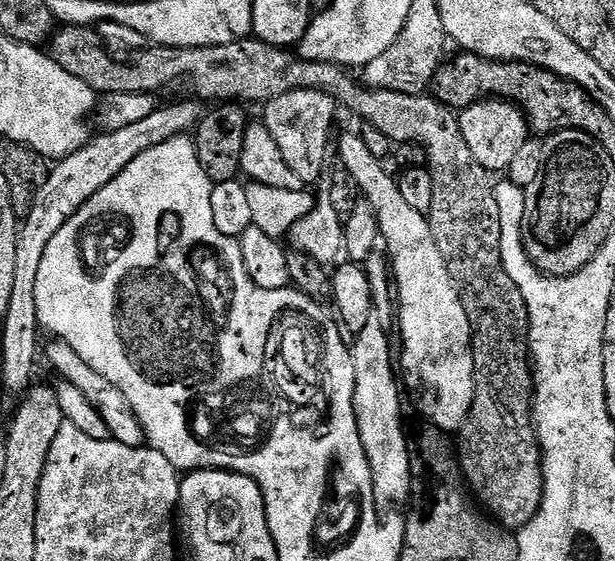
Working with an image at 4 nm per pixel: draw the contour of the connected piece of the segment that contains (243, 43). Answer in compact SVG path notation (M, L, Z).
M64 25L62 28L56 29L49 39L49 55L53 61L61 66L65 72L69 72L69 76L77 76L77 80L81 80L85 84L89 84L89 88L94 90L96 95L105 94L154 94L158 95L159 90L176 90L179 96L194 96L198 101L204 104L248 104L247 102L259 102L258 104L266 104L277 100L277 96L285 96L285 92L297 92L298 90L324 90L326 94L330 94L340 107L348 106L355 114L360 114L362 121L377 131L384 134L392 144L414 144L425 155L426 169L431 171L431 179L433 180L433 204L429 211L429 221L431 231L433 232L433 240L437 240L437 248L441 252L441 256L447 265L447 274L456 286L459 287L459 299L463 301L465 308L465 316L469 316L469 324L471 325L471 351L473 352L473 364L475 365L475 391L473 392L473 404L469 408L469 416L464 420L463 426L457 431L457 457L459 459L459 469L462 477L465 479L466 485L469 487L470 493L483 501L483 506L488 515L498 525L512 531L517 532L526 524L531 517L539 510L541 501L541 493L543 490L543 482L541 479L541 451L537 441L537 431L533 425L532 419L529 417L529 403L533 397L533 367L529 361L529 347L527 344L527 305L521 296L521 292L513 284L513 280L509 280L509 276L503 267L503 261L499 255L499 237L501 236L501 228L499 227L499 209L497 208L497 200L495 199L495 186L491 182L492 175L481 164L477 164L477 160L473 160L473 152L469 152L469 146L465 144L465 138L461 136L461 128L459 127L459 119L448 107L441 102L436 102L434 97L422 94L402 94L401 92L389 92L388 90L372 90L363 88L359 94L360 83L350 78L348 71L341 66L333 64L325 64L324 62L305 62L302 58L296 56L290 49L280 48L278 46L270 46L259 41L254 36L240 38L238 42L230 42L229 44L221 44L220 46L202 46L201 48L177 48L176 46L156 46L148 45L148 50L135 50L132 54L127 54L124 58L118 58L115 54L110 54L103 47L103 42L99 39L98 29L90 26L73 26Z

